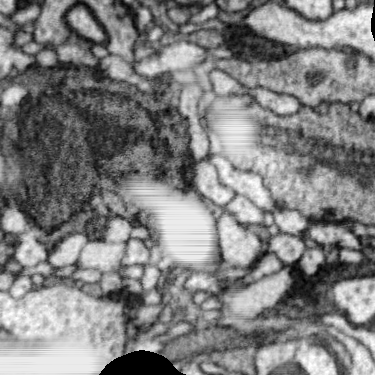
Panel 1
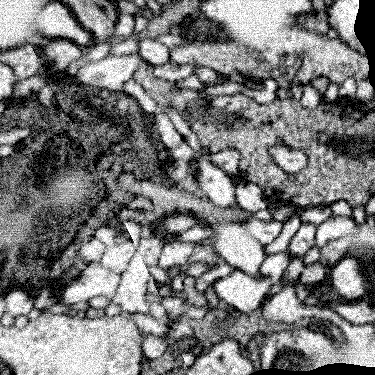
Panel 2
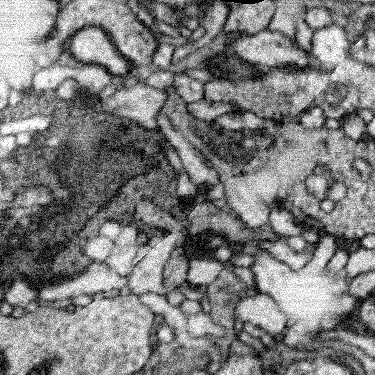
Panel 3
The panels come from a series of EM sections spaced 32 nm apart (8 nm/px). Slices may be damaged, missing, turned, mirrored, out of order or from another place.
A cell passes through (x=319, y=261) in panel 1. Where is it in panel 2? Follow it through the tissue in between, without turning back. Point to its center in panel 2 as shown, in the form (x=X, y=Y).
(x=304, y=241)

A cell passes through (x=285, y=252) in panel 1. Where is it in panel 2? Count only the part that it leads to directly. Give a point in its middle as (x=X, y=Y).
(x=266, y=232)

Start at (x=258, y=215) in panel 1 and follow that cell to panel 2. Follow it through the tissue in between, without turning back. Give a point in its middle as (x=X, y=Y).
(x=220, y=189)

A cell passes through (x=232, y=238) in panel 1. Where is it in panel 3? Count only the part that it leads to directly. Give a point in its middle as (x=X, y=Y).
(x=272, y=277)

